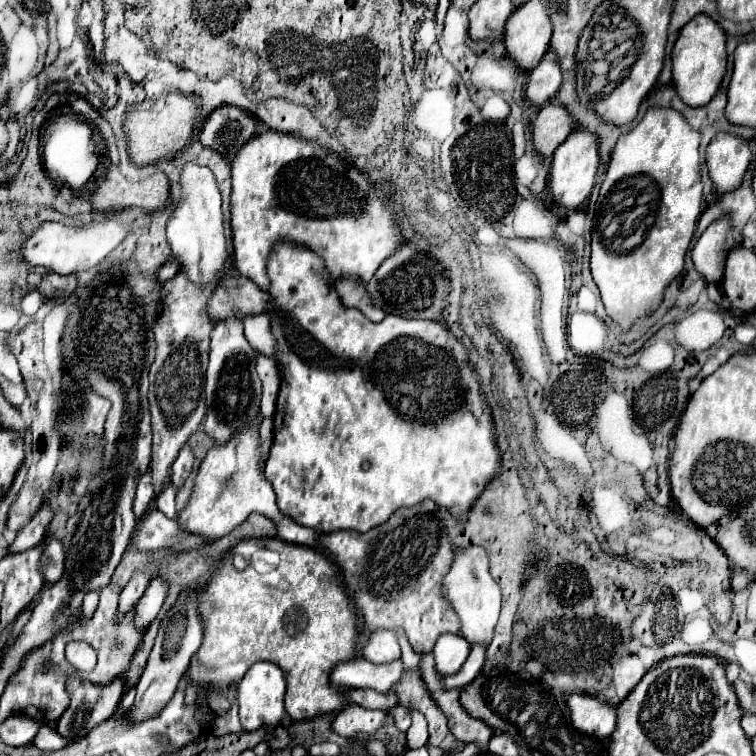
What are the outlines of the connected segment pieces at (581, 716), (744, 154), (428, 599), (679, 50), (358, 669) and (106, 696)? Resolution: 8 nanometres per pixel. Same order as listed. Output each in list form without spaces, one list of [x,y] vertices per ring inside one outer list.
[[[586,693],[568,695],[568,707],[574,727],[594,737],[610,737],[616,729],[616,709]]]
[[[718,133],[706,151],[706,165],[716,191],[726,193],[736,189],[742,183],[750,159],[752,153],[742,137]]]
[[[426,501],[418,507],[396,511],[390,521],[370,529],[366,535],[358,535],[356,531],[336,531],[336,535],[322,535],[322,539],[326,539],[326,549],[336,555],[344,571],[346,583],[354,593],[354,603],[364,615],[366,631],[372,633],[376,629],[402,627],[412,649],[422,655],[432,651],[436,639],[442,633],[460,633],[458,617],[454,617],[454,611],[450,611],[450,607],[446,607],[446,603],[442,603],[442,597],[438,595],[440,579],[446,573],[446,567],[450,567],[452,545],[448,537],[442,537],[444,531],[438,527],[436,511],[438,507]]]
[[[698,13],[682,27],[680,37],[672,49],[672,63],[674,63],[672,81],[674,81],[674,87],[680,99],[692,107],[706,105],[712,99],[712,95],[718,91],[720,81],[726,73],[726,33],[724,29],[712,17]]]
[[[364,657],[340,663],[332,671],[332,681],[338,689],[374,689],[386,693],[402,677],[402,661],[392,661],[386,665],[374,665]]]
[[[70,677],[66,681],[66,691],[70,695],[70,705],[58,719],[56,731],[60,737],[68,739],[68,743],[74,743],[74,741],[82,739],[82,735],[86,735],[86,731],[90,731],[90,727],[96,727],[98,723],[102,723],[102,721],[110,719],[110,715],[114,715],[114,711],[120,703],[122,691],[124,691],[124,679],[116,679],[114,683],[110,683],[106,687],[96,687],[94,683],[82,681],[78,677]]]

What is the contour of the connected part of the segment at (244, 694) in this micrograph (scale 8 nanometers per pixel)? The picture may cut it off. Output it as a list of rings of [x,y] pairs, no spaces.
[[[260,661],[254,663],[242,681],[236,687],[238,691],[238,705],[240,705],[240,723],[244,729],[260,729],[262,725],[266,727],[276,727],[284,715],[284,693],[286,693],[286,681],[284,673],[280,671],[278,665]]]

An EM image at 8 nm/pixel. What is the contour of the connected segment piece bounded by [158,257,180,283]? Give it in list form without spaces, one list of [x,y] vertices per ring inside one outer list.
[[[172,257],[162,269],[160,269],[160,273],[158,273],[158,279],[164,283],[164,281],[168,281],[168,279],[172,279],[176,273],[180,271],[180,265],[178,265],[178,259],[176,257]]]

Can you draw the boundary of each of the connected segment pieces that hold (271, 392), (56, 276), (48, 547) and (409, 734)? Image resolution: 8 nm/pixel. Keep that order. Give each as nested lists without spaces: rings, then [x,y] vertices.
[[[258,355],[256,359],[256,371],[262,381],[262,399],[260,399],[260,411],[264,417],[274,415],[274,405],[276,405],[276,395],[280,387],[280,373],[278,367],[272,365],[264,355]]]
[[[48,273],[44,275],[38,291],[44,293],[46,297],[66,297],[68,291],[76,289],[76,275],[60,275],[60,273]]]
[[[48,539],[44,543],[44,559],[42,559],[42,575],[46,583],[56,583],[62,577],[64,567],[64,555],[62,555],[62,543],[58,539]]]
[[[412,711],[412,725],[406,731],[406,739],[410,749],[418,749],[428,743],[428,729],[426,729],[426,719],[422,717],[422,713]]]

